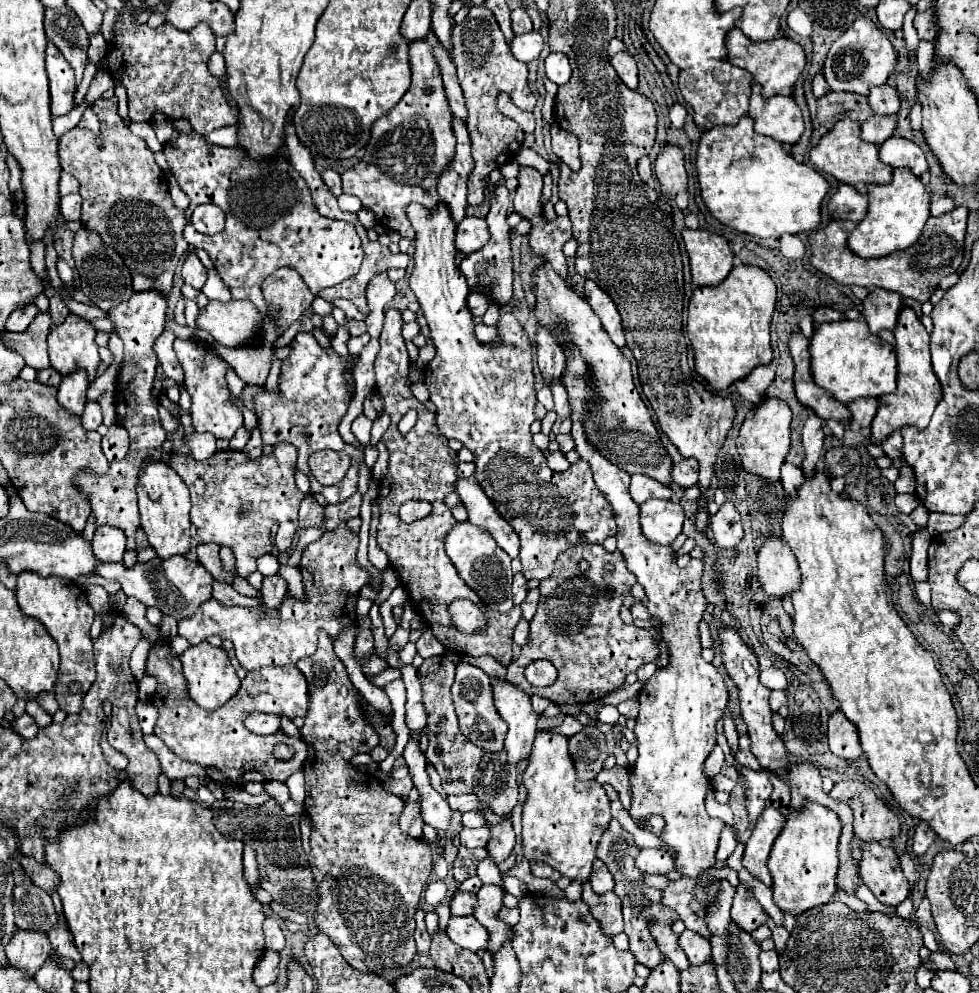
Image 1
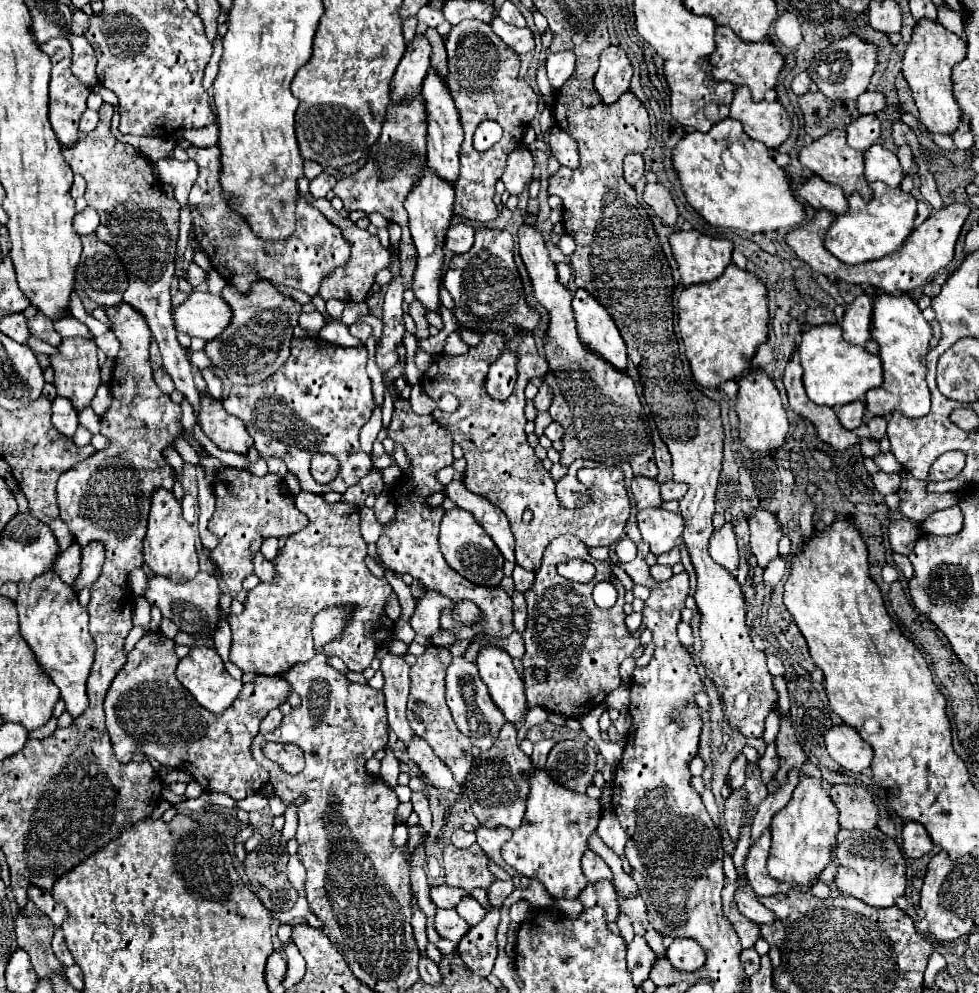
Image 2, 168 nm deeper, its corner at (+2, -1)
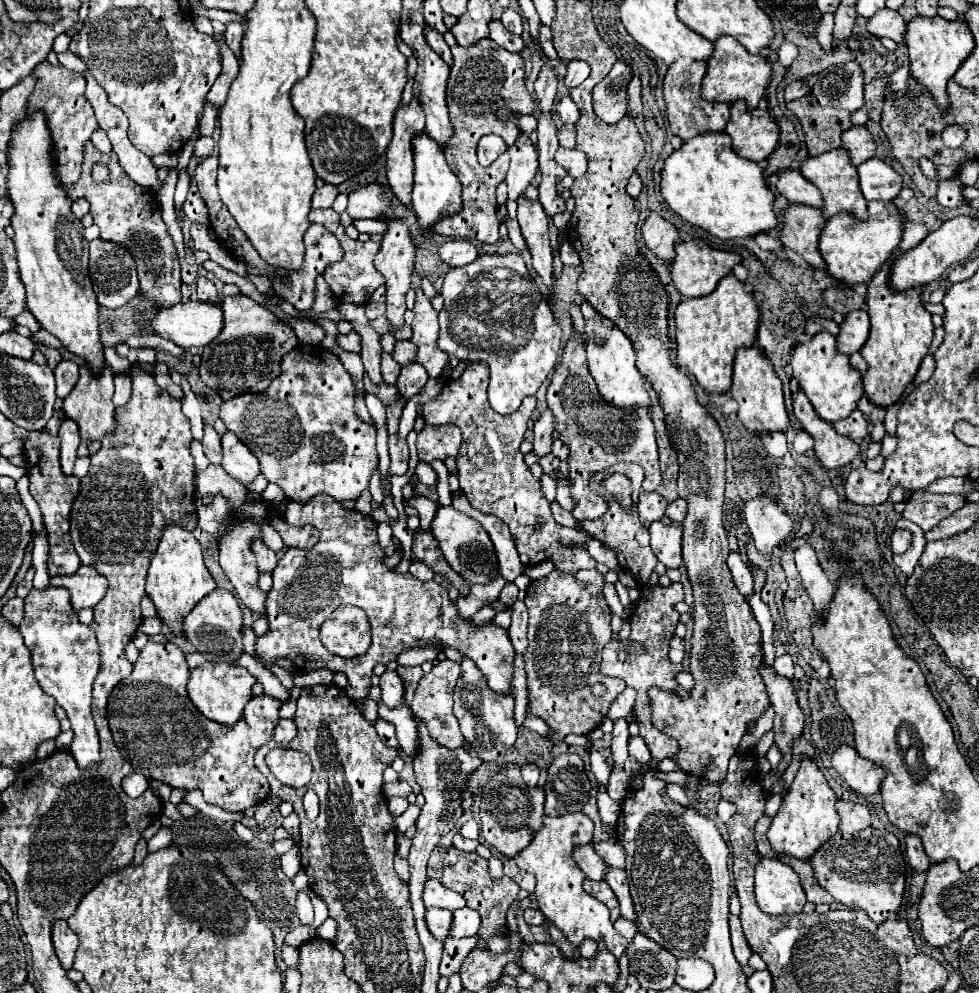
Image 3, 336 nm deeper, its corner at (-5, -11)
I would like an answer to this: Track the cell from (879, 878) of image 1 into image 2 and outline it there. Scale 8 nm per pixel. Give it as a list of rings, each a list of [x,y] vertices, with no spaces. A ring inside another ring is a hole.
[[[840,830],[832,848],[832,862],[838,866],[834,884],[844,896],[854,896],[874,908],[890,908],[906,890],[906,864],[898,844],[874,830]]]

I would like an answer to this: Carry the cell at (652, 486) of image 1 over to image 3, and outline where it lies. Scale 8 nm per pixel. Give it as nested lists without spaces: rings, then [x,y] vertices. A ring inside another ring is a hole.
[[[645,490],[639,494],[637,510],[639,510],[639,518],[645,526],[651,526],[651,522],[661,520],[665,516],[665,508],[667,508],[667,500],[661,494],[645,492]]]

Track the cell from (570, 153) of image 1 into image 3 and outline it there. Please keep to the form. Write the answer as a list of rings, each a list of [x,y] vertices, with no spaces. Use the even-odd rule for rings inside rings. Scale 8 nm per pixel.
[[[559,148],[555,152],[555,160],[559,166],[563,166],[567,170],[567,176],[571,176],[571,178],[581,178],[587,172],[587,156],[581,150]]]

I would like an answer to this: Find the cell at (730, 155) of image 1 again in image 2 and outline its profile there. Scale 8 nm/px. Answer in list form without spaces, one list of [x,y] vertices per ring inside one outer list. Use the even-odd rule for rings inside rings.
[[[726,118],[726,120],[718,122],[718,124],[714,124],[714,126],[710,128],[710,132],[690,132],[690,134],[686,134],[686,136],[674,146],[674,150],[672,150],[672,168],[674,168],[676,174],[678,174],[678,180],[680,180],[680,186],[682,186],[682,192],[684,192],[684,196],[686,196],[688,204],[690,204],[710,226],[736,228],[736,230],[746,230],[746,232],[756,234],[756,232],[778,230],[778,228],[792,230],[792,228],[796,228],[796,226],[800,226],[802,220],[804,220],[804,208],[802,208],[802,204],[796,200],[794,190],[792,190],[792,186],[790,186],[790,180],[784,176],[784,170],[774,162],[774,158],[772,158],[772,154],[770,154],[770,150],[768,150],[766,146],[762,146],[760,142],[754,142],[754,140],[746,138],[746,134],[744,134],[744,130],[742,130],[742,124],[740,124],[738,120]]]

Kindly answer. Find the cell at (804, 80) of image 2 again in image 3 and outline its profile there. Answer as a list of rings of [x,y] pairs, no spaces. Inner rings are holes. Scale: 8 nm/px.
[[[797,80],[797,82],[791,82],[787,88],[785,88],[785,100],[791,102],[791,100],[797,100],[801,96],[807,96],[811,94],[811,86],[803,80]]]

